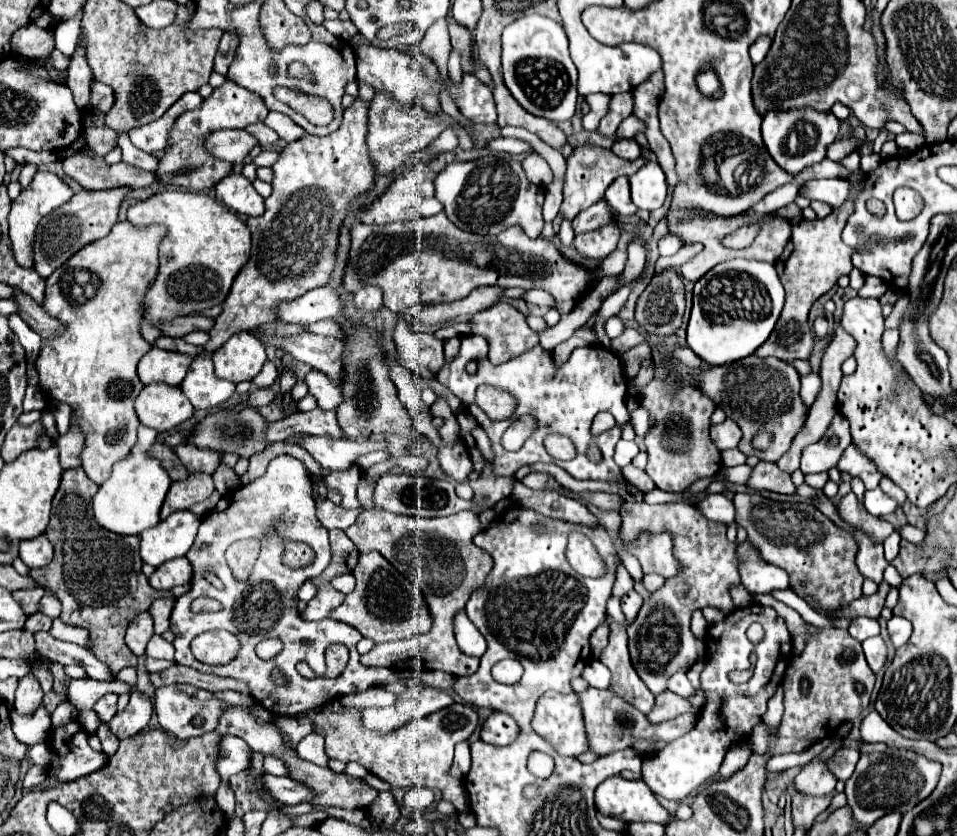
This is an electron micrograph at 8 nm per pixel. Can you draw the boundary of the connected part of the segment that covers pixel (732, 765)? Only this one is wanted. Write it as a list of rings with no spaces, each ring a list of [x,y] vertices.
[[[745,742],[731,746],[728,754],[726,754],[726,758],[724,758],[724,762],[720,766],[720,776],[722,778],[730,778],[734,770],[744,768],[744,764],[750,758],[750,754],[752,754],[752,750],[748,748],[748,744]]]

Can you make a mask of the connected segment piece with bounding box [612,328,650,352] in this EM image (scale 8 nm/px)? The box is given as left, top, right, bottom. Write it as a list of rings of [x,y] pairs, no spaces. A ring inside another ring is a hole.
[[[628,328],[622,336],[618,336],[618,338],[612,340],[612,350],[614,350],[614,352],[626,352],[626,350],[630,350],[632,346],[638,346],[638,344],[642,344],[642,342],[650,344],[650,340],[648,340],[646,336],[642,336],[638,330]]]

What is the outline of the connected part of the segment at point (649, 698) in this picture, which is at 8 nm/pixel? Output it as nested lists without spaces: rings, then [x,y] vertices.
[[[606,616],[606,622],[610,624],[610,644],[600,654],[600,662],[612,672],[608,690],[612,690],[616,696],[630,702],[640,712],[648,714],[654,706],[654,694],[638,678],[628,656],[626,628],[630,626],[630,620],[626,620],[624,624],[618,624],[610,616]]]

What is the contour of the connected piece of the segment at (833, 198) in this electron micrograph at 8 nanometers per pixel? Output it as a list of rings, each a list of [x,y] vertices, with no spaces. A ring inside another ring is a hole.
[[[830,178],[830,180],[810,180],[810,188],[806,192],[800,192],[800,196],[808,200],[820,200],[826,202],[832,208],[838,208],[846,202],[848,196],[848,180]]]

